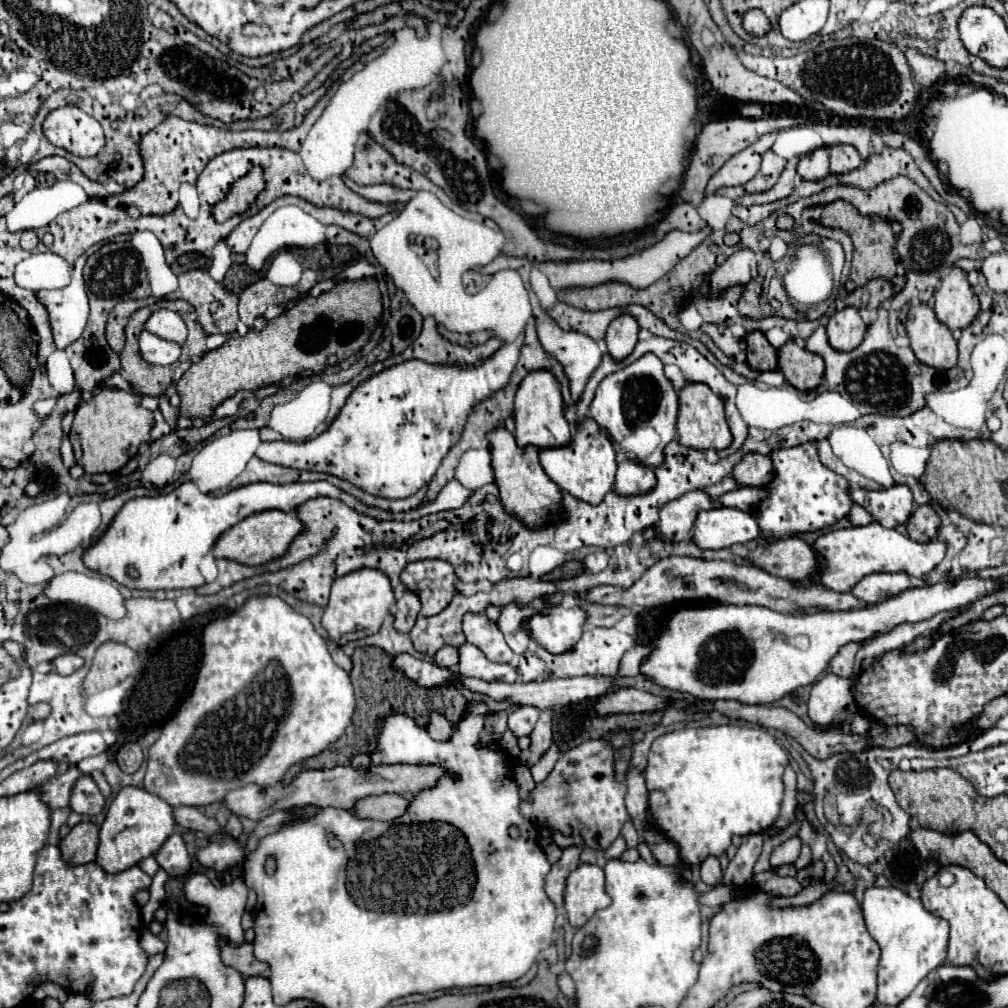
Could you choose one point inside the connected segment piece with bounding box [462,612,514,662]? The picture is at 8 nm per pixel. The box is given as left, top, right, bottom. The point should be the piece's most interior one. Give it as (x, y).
(481, 631)

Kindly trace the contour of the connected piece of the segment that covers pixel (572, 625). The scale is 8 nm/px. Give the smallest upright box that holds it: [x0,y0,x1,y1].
[526,604,588,654]

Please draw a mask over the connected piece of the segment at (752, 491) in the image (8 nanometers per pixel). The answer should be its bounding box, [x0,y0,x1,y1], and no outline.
[716,488,764,510]

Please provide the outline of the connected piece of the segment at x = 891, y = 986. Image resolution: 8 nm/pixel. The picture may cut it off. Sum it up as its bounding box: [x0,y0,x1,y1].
[862,888,948,1006]

